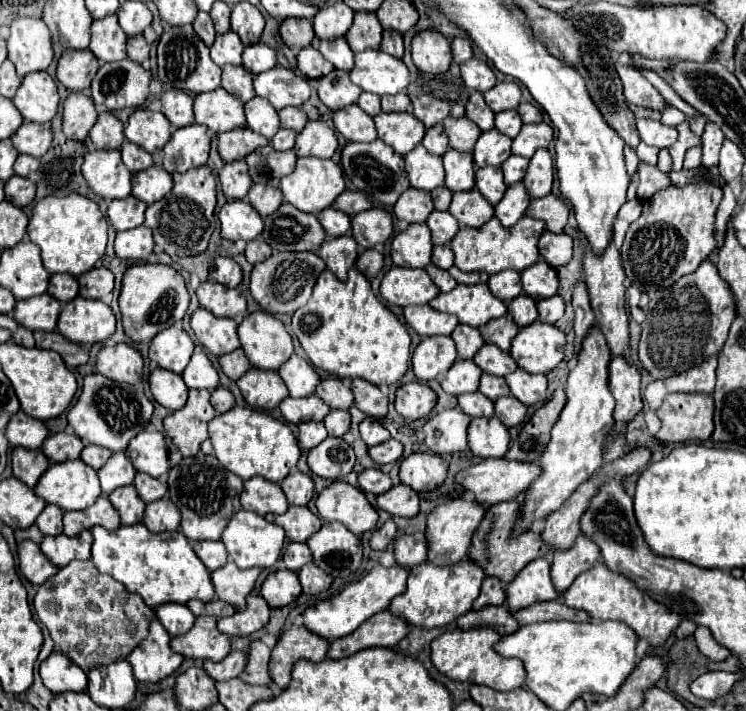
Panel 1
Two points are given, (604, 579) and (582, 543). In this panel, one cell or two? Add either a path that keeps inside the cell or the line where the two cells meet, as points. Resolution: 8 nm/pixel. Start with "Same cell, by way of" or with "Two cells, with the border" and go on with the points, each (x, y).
Two cells, with the border (561, 595), (574, 583), (574, 580), (582, 572), (586, 572), (586, 570), (592, 568), (592, 566), (595, 566), (601, 560)

